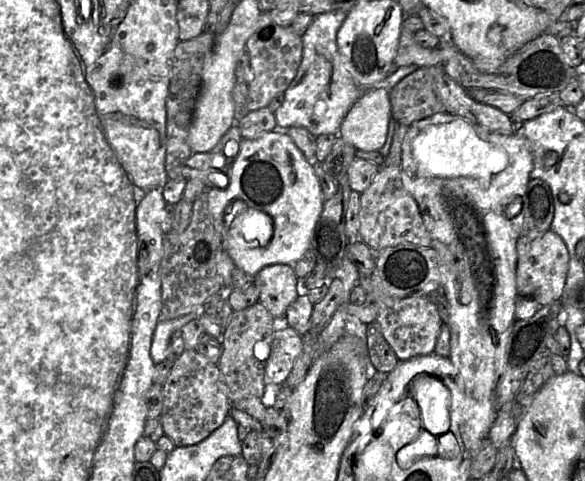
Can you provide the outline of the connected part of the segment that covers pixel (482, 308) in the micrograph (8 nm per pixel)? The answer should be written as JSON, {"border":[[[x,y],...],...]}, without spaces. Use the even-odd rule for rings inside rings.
{"border":[[[438,113],[414,123],[408,128],[403,141],[401,169],[403,172],[404,184],[419,206],[424,224],[432,239],[432,247],[439,255],[442,287],[449,302],[449,319],[446,325],[450,332],[450,360],[458,370],[459,379],[463,385],[463,409],[460,436],[467,454],[477,451],[481,442],[488,438],[490,429],[496,418],[497,410],[494,403],[494,390],[505,368],[507,344],[512,326],[517,320],[515,318],[515,304],[519,294],[516,286],[516,242],[520,237],[521,226],[524,221],[523,211],[514,218],[508,218],[505,214],[505,210],[515,198],[524,197],[527,185],[530,182],[530,173],[533,167],[534,159],[531,145],[523,134],[517,132],[513,134],[493,132],[469,121],[465,117],[455,114]]]}

